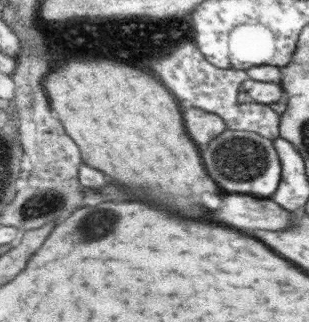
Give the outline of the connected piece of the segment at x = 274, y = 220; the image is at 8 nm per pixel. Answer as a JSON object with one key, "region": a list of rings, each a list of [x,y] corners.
{"region":[[[224,195],[222,209],[214,211],[212,217],[232,227],[250,229],[272,229],[279,233],[290,228],[290,212],[276,205],[269,198],[252,195]]]}

